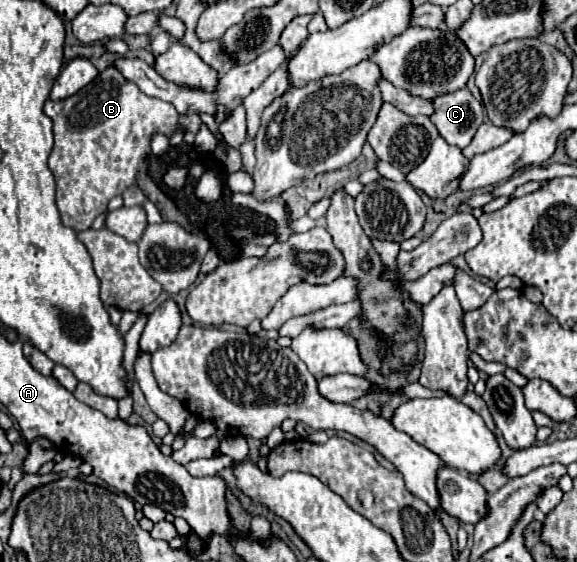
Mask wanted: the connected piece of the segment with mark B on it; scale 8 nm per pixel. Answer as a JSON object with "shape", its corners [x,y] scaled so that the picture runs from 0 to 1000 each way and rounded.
{"shape":[[[203,121],[175,128],[144,164],[102,181],[81,178],[78,203],[92,214],[95,238],[85,302],[99,327],[99,370],[109,399],[130,413],[151,409],[185,374],[192,352],[234,327],[241,288],[258,274],[262,238],[276,231],[293,242],[307,224],[300,185],[248,167]]]}

